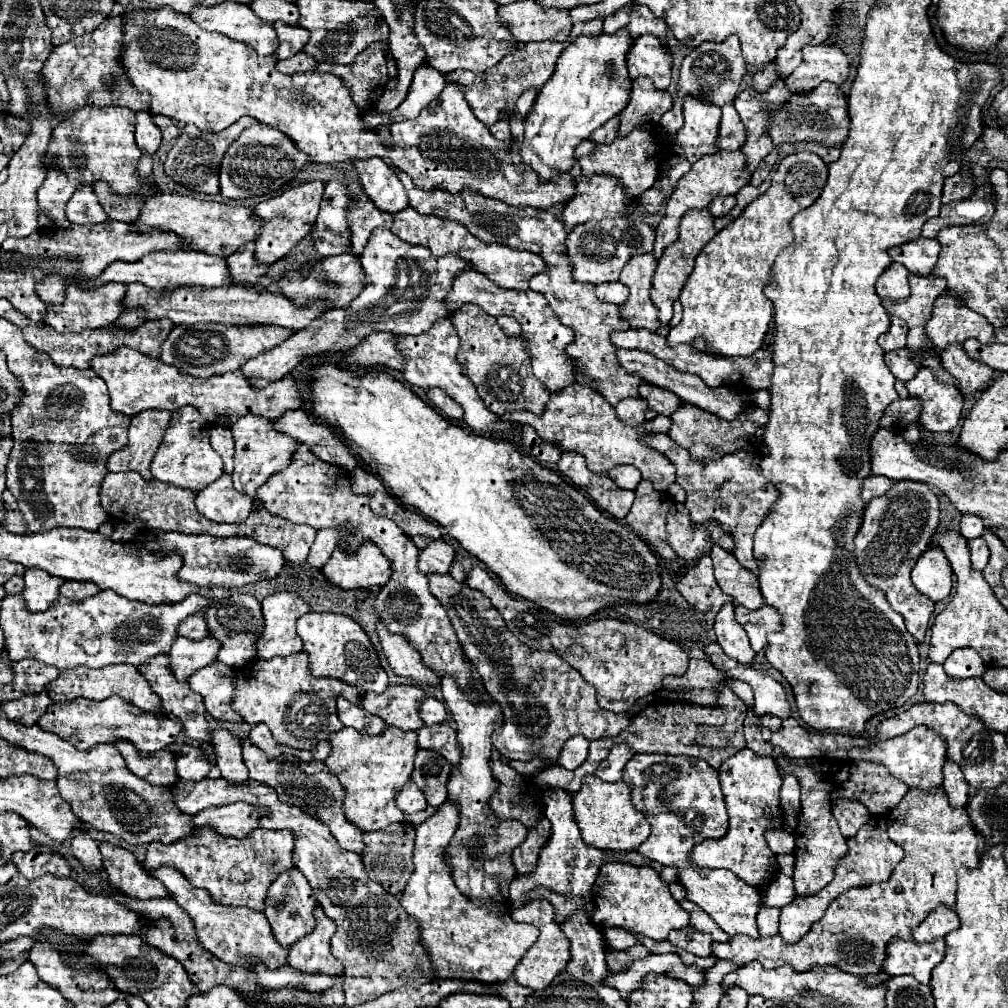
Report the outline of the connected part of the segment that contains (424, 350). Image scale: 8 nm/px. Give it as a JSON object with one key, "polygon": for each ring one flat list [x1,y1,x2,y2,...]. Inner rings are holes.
{"polygon":[[449,316,439,318,425,334,421,336,397,336,397,350,403,354,403,376,409,384,419,388,441,388,445,390,455,402,461,404,465,410,465,424,477,432,491,432,491,430,509,430,509,424,501,424,495,414,481,404,477,390,473,388,473,382,467,376,461,376,461,366,457,366,457,350,459,350,459,336,455,332,455,326,451,324]]}

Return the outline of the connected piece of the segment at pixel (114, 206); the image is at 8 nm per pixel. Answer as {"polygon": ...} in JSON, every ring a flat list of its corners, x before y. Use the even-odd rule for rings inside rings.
{"polygon":[[95,182,93,184,93,192,95,192,99,204,103,206,103,210,107,212,107,216,111,220,133,222,139,216,139,212,141,212,143,200,147,200,147,196,153,196,155,192,159,192,159,188,147,188,137,198,123,198,119,194,113,194,109,190,107,182]]}

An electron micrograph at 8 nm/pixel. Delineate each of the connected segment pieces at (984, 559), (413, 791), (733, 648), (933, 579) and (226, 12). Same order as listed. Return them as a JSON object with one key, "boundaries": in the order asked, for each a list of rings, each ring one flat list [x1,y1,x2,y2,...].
{"boundaries":[[[975,538,975,540,969,540,969,548,971,548,971,564,973,564,973,568,983,570,985,564,989,562,987,542,983,538]],[[409,780,409,782,401,788,401,792,397,794,395,802,397,802,397,808,399,808,401,812,405,812,405,814,413,814,413,812,419,812,419,810,425,810,425,808,427,808,427,800,425,800,425,796,419,792,417,784,413,784,413,780]],[[727,602,719,610,719,614,715,618,717,642,737,662,751,664,753,658,755,658,755,650,751,648,749,638,747,638,747,632,743,630,743,626,735,620,733,610,735,610,735,604,731,604,731,602]],[[941,548,925,550,917,560,911,578,915,588,935,602,945,600,953,586,953,570]],[[217,4,217,8,197,6,191,16,201,28,219,32,231,40,239,40,253,48,257,54,273,54,279,46,277,34,271,24,263,22,245,4]]]}

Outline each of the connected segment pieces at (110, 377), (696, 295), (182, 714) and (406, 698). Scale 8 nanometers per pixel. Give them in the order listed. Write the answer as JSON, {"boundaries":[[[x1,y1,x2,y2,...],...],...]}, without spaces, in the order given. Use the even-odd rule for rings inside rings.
{"boundaries":[[[119,348,113,356,97,356,93,360,91,368,109,386,111,408,125,416,135,416,147,408,173,412,181,406,191,404,211,424,229,428,245,414,257,414,257,416,265,416,269,420,277,420,287,410,301,408,301,402,303,402,303,396,299,394,297,382,291,374,287,374,285,378,281,378,277,382,267,384,265,388,253,386,245,378,245,374,241,374,241,370,211,376,207,380,199,380,195,376,185,374,183,370,163,364,161,360,149,360,147,356,141,356,141,352,137,352,133,348]],[[795,152,781,160,769,190,763,196,759,196,753,204,749,204,749,208,737,220,733,220,729,226,717,232,703,248,703,252,697,256,695,268,687,278,679,298,683,304,683,320,679,326,671,328,667,336,669,344,691,344,697,336,703,336,707,346,717,350,721,356,745,356,745,358,751,356,757,348,761,348,769,322,773,318,773,304,763,294,763,288,765,284,769,284,771,278,771,266,777,254,793,242,791,218,797,212,809,208,819,198,825,182,827,182,827,164,817,154]],[[163,652,163,654,157,654,157,656,149,658,147,662,139,664,137,670,145,676,145,680,151,684,153,692,161,698,163,708,165,708,165,714,167,714,171,720,181,722,181,724,183,724,183,732,185,732,189,738,201,742,203,754,207,756,207,760,209,760,211,764,215,764,215,752,213,752,213,746,209,744,211,738,209,738,209,726,207,726,207,720,205,720,205,704,203,704,201,696,197,696,197,694,189,688,187,682,177,682,177,680,175,680,175,676,173,676,173,672,169,670,169,666,171,666,171,664,169,664,169,654]],[[389,686,381,696,373,696,373,692,365,694,361,706,373,716,381,716,387,726,419,730,423,726,419,718,419,704,423,698,425,690,419,686]]]}

